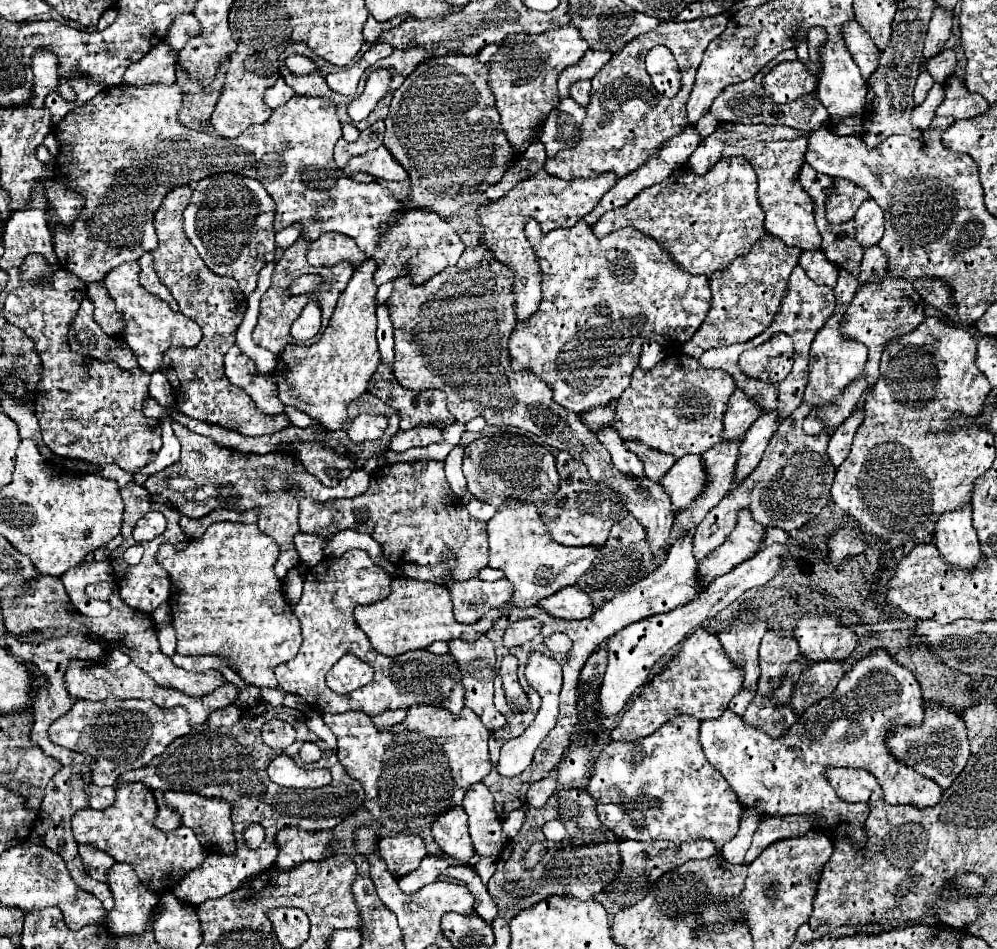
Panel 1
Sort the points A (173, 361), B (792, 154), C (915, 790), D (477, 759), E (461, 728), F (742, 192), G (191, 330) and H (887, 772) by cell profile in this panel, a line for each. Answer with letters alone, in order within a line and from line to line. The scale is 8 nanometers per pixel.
A
B
C H
D E
F
G

